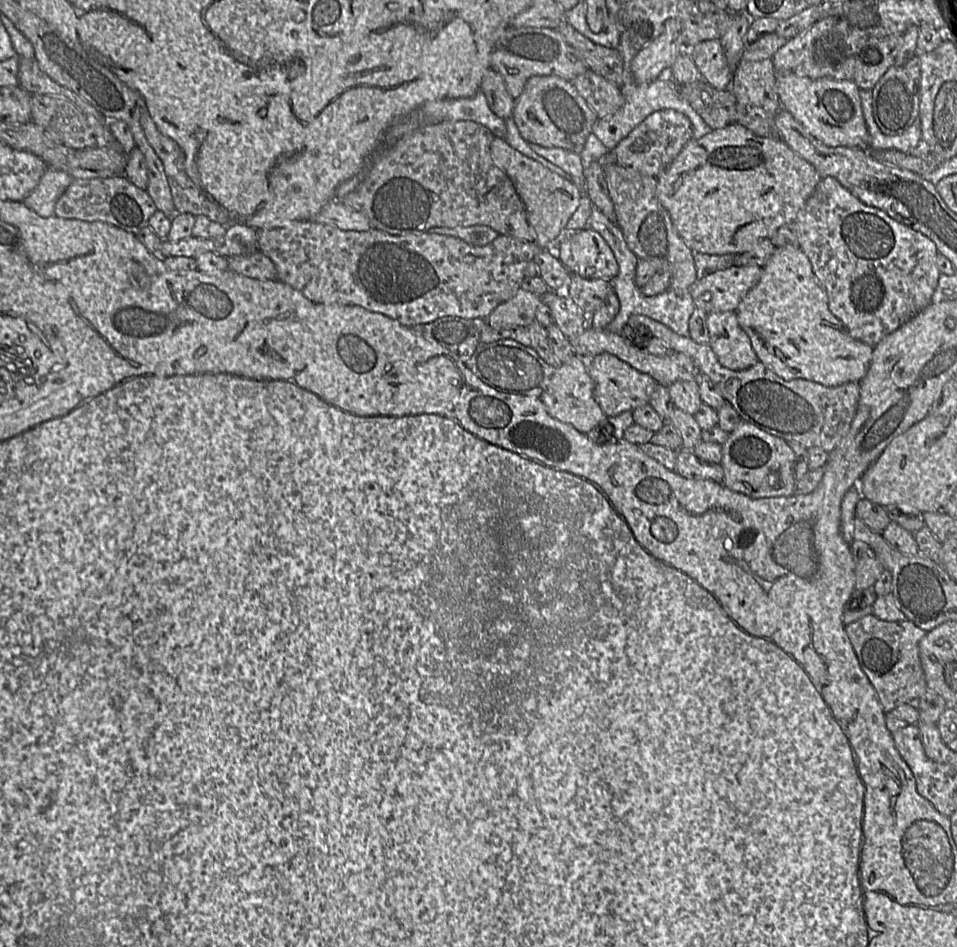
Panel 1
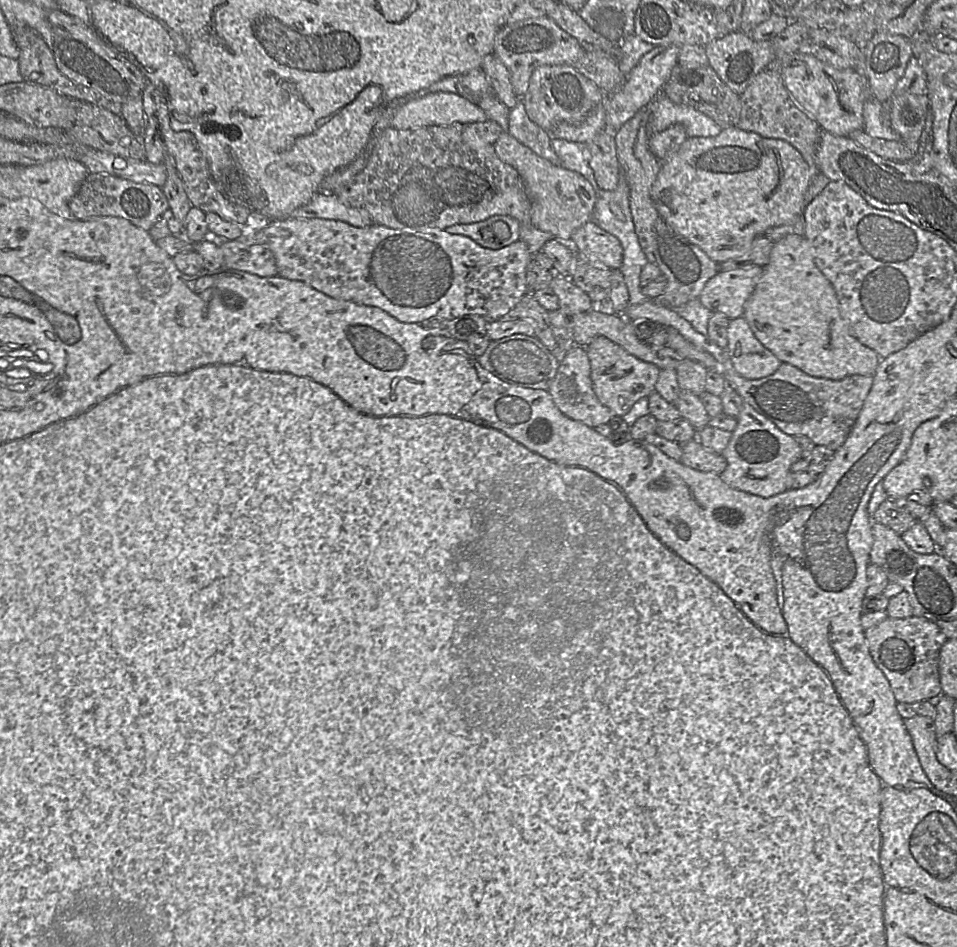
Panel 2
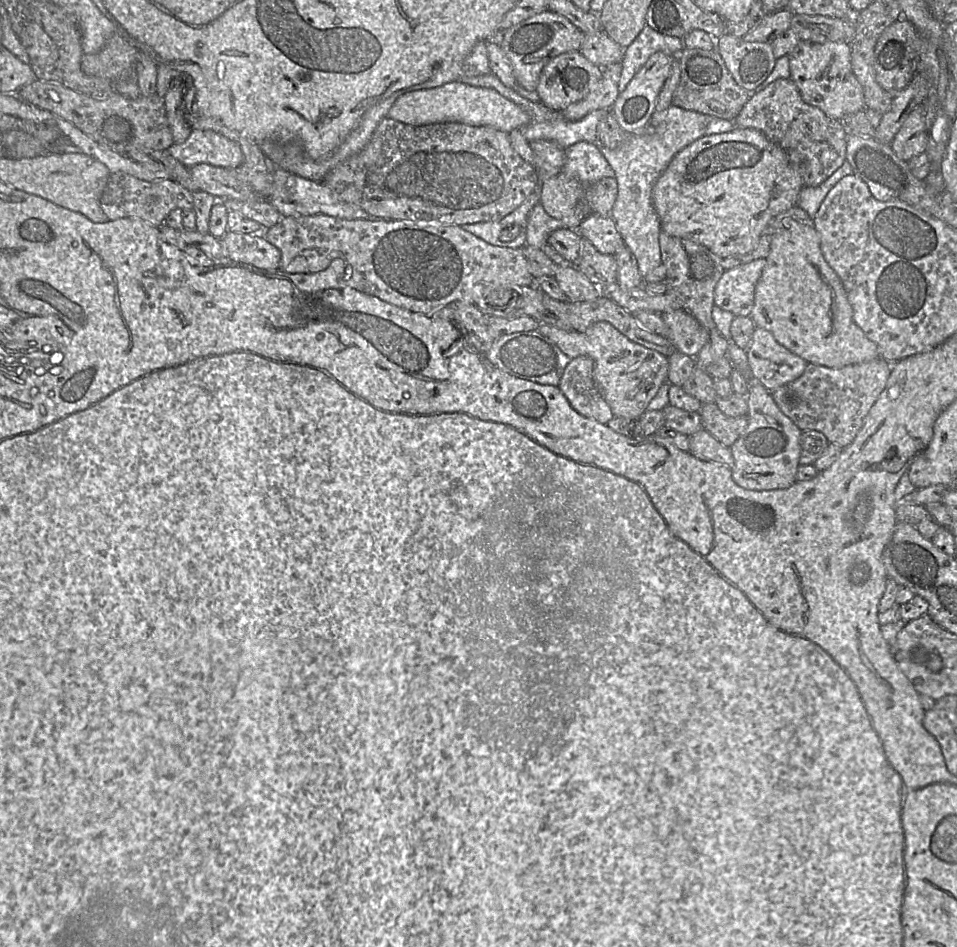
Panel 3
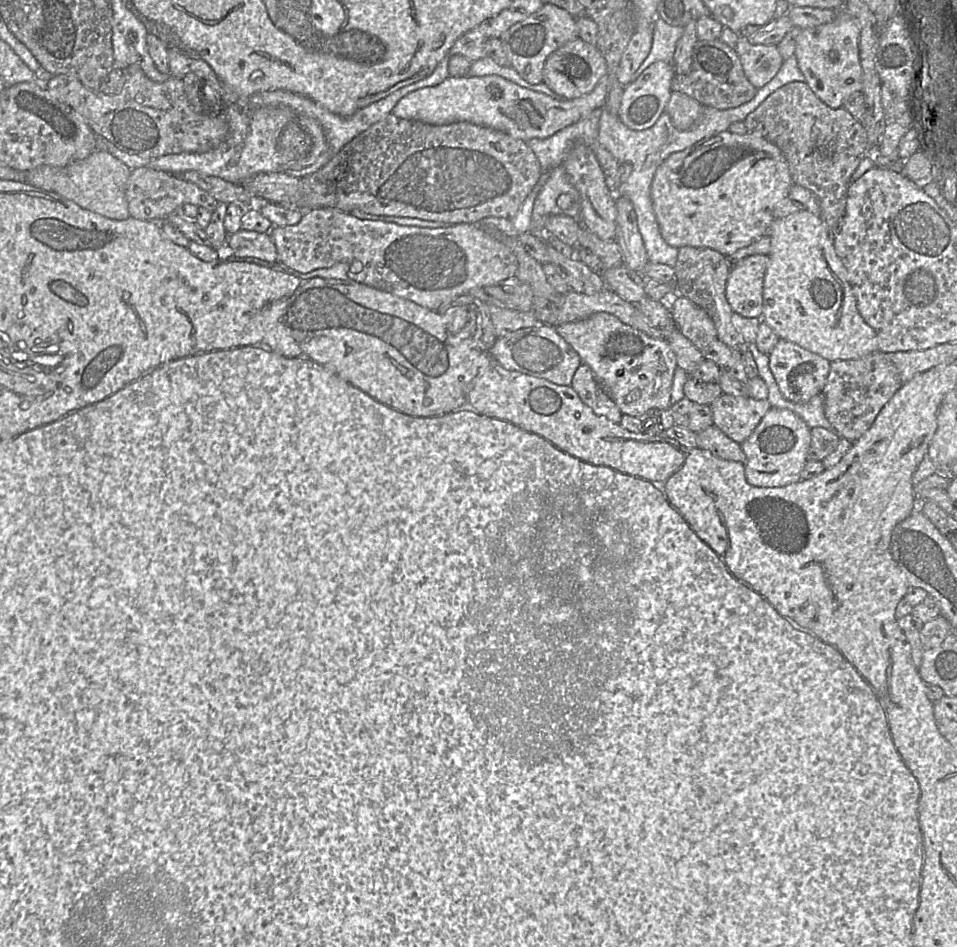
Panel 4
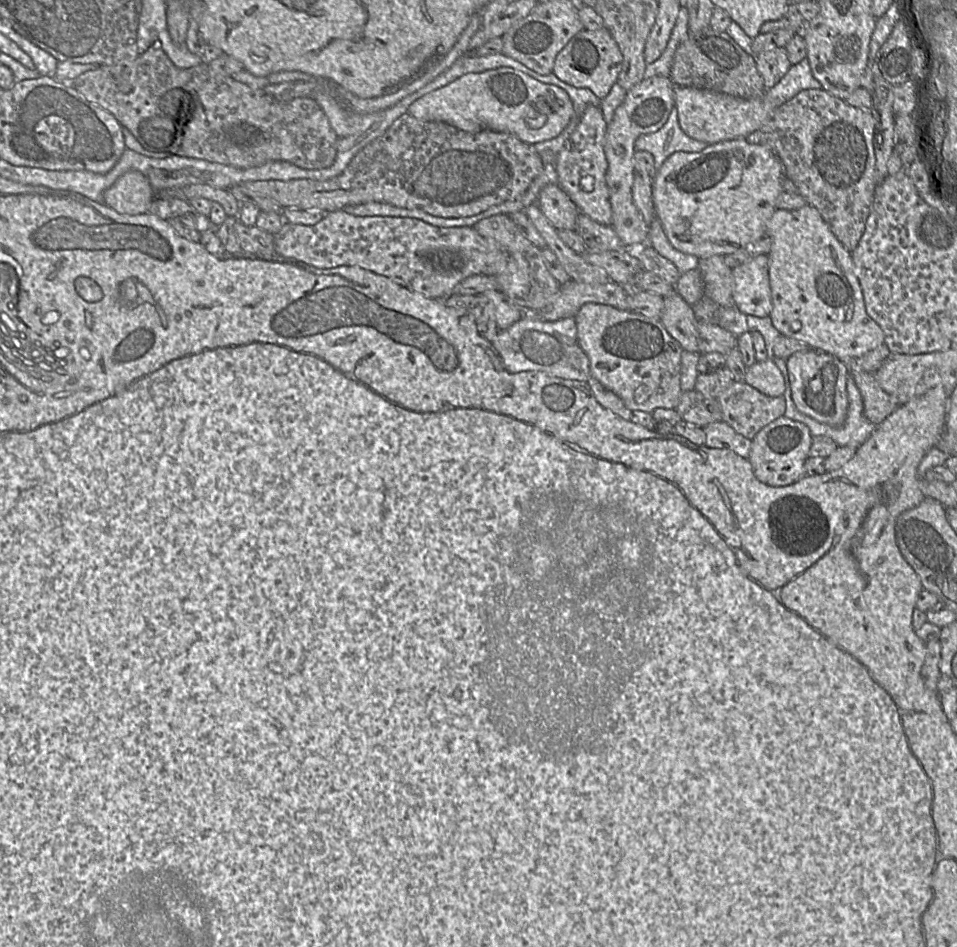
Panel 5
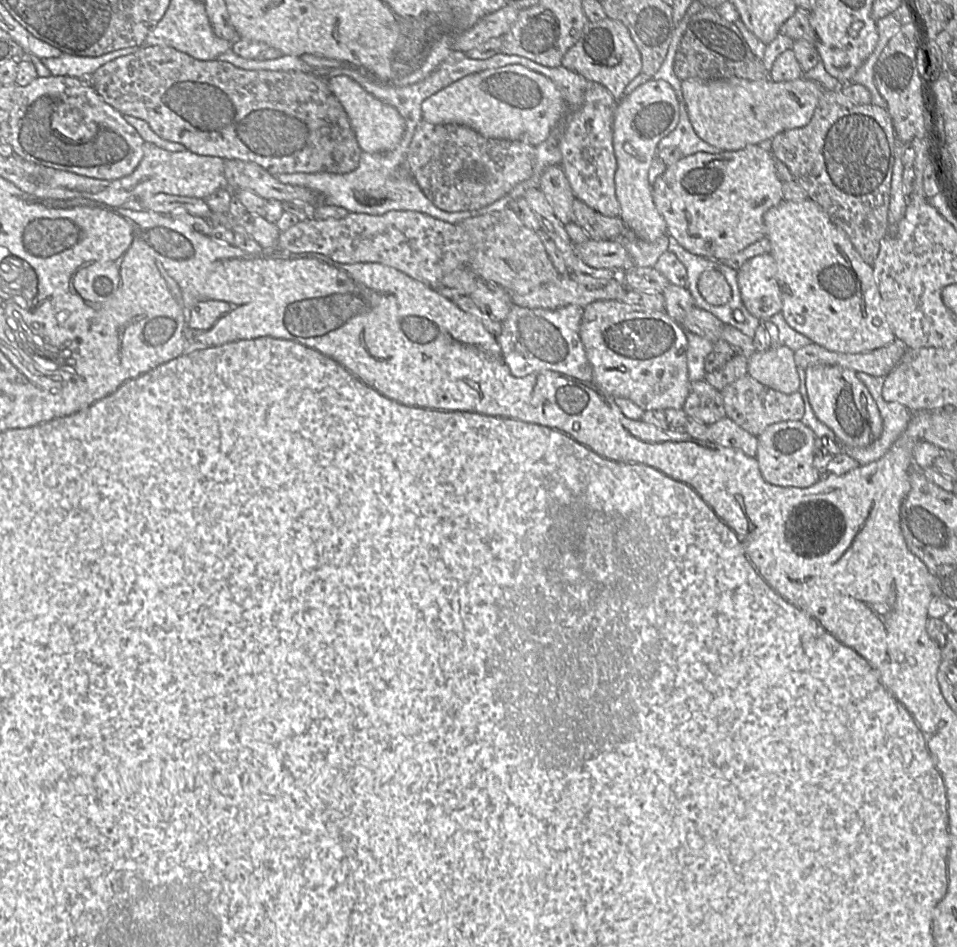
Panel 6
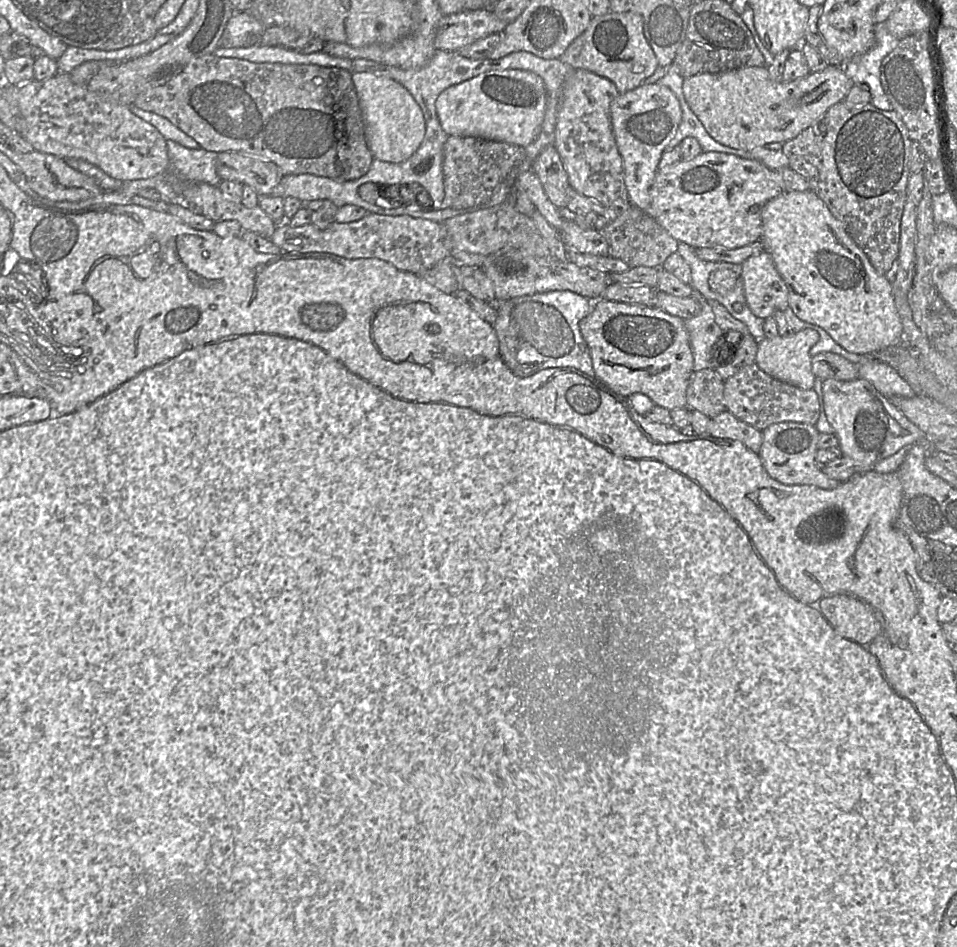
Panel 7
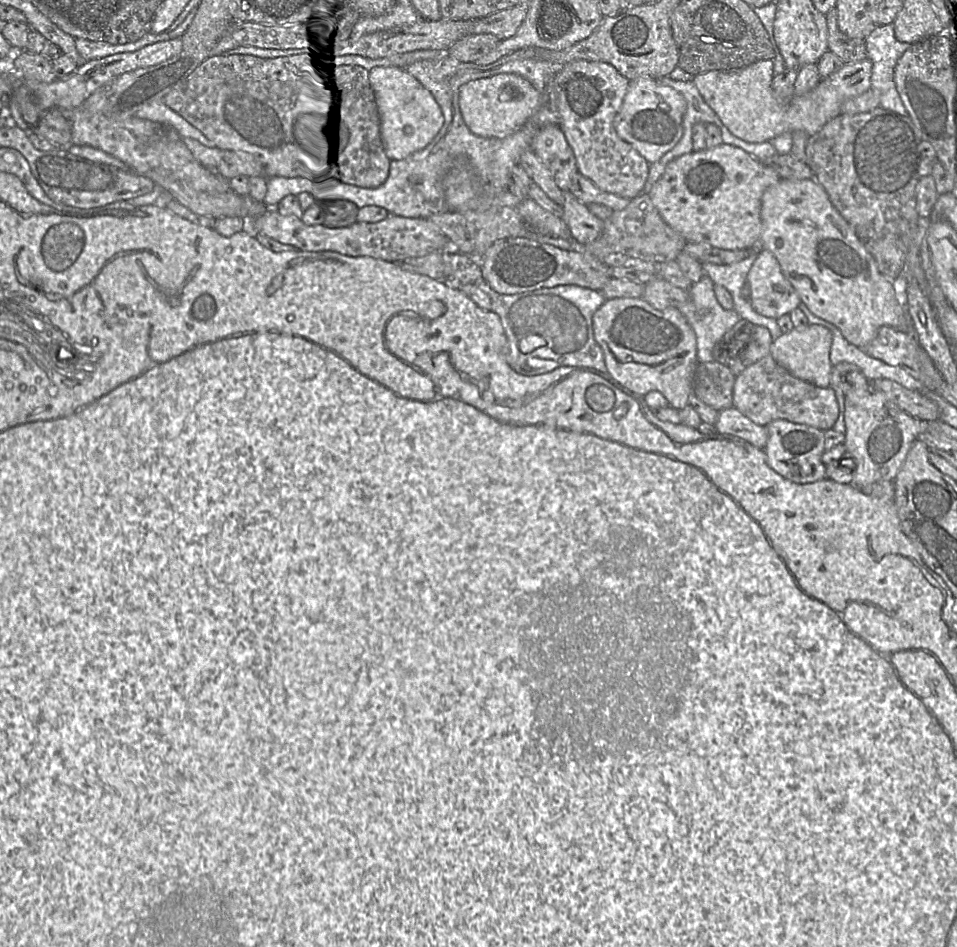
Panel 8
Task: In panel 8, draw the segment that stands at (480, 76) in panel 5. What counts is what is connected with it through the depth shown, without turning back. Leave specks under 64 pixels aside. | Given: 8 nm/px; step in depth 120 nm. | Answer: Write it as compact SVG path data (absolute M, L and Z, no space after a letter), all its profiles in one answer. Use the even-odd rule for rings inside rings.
M501 73L469 81L459 92L459 106L470 131L484 138L504 138L518 130L539 108L540 94L522 76Z

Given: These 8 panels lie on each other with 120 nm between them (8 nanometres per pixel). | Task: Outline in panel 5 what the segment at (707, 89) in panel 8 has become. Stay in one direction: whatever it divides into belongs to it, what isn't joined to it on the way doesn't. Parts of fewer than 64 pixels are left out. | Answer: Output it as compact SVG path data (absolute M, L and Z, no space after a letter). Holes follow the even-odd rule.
M675 85L675 108L681 129L691 138L715 144L738 138L745 139L759 131L776 105L771 105L764 95L755 99L742 99L724 93Z

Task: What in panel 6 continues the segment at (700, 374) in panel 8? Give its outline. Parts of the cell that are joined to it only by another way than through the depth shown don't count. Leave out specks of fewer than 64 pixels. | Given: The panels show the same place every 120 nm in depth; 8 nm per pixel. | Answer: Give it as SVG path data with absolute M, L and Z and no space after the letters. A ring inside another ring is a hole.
M706 380L690 382L689 394L682 409L687 417L708 426L726 417L721 392Z

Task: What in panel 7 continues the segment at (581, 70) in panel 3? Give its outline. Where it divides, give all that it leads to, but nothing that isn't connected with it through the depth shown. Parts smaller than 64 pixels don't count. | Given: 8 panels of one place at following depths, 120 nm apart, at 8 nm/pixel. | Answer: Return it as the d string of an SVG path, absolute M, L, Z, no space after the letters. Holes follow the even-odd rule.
M609 11L599 17L593 17L588 28L567 48L560 60L574 69L584 69L612 81L620 94L633 90L646 78L650 77L658 68L657 58L647 42L643 31L641 15L632 12L616 13Z

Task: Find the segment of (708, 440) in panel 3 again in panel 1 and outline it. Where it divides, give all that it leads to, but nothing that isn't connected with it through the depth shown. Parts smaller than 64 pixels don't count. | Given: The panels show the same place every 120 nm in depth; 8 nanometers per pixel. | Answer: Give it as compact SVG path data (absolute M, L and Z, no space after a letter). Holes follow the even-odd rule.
M680 448L676 451L674 471L684 478L692 480L712 480L723 483L724 472L720 464L701 461L692 450Z

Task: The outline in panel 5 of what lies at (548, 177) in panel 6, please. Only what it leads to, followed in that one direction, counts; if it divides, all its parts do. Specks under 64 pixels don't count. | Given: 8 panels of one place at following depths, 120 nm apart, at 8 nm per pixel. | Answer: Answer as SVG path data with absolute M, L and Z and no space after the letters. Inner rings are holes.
M558 183L544 187L537 204L558 231L575 230L579 208Z

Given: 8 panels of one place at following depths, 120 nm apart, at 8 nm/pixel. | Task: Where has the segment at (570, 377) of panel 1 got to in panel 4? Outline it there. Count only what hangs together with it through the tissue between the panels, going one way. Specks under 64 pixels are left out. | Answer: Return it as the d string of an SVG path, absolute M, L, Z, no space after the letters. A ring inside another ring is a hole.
M582 363L577 368L570 386L596 415L604 416L613 423L619 424L623 413L597 383L587 364Z

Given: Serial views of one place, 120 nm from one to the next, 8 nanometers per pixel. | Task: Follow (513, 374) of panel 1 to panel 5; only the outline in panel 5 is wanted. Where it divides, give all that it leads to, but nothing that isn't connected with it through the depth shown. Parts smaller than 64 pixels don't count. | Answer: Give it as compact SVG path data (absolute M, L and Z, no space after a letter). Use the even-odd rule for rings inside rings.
M523 316L508 329L500 331L493 346L510 373L540 371L554 377L584 382L591 377L589 359L578 343L575 317L546 321Z

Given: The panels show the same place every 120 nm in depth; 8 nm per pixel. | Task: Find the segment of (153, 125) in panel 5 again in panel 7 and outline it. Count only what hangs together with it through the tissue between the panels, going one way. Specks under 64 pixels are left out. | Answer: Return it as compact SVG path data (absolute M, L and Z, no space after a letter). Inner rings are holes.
M214 53L204 55L188 63L185 69L164 85L139 94L133 106L167 118L175 126L193 138L200 148L216 153L228 151L255 155L273 162L283 175L312 174L329 177L337 181L355 180L365 175L371 167L374 156L370 151L364 129L364 120L352 72L339 67L322 67L313 64L255 63L238 58L218 57Z

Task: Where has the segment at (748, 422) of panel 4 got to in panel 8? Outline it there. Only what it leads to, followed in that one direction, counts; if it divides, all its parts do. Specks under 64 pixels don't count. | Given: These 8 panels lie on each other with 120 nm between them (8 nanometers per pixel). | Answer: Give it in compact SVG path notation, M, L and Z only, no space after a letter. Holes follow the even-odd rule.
M770 354L746 367L736 377L733 407L760 426L767 426L772 421L782 419L809 425L822 431L832 428L840 415L833 388L818 387L793 376L777 364Z

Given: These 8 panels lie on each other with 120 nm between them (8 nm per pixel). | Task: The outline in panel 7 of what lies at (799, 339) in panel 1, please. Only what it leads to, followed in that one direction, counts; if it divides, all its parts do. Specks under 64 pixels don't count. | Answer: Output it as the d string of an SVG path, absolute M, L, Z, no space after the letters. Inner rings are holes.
M783 192L764 205L761 218L760 242L787 286L788 307L797 318L820 327L842 348L854 354L873 355L904 342L903 324L893 295L892 274L883 275L871 265L843 224L814 192Z

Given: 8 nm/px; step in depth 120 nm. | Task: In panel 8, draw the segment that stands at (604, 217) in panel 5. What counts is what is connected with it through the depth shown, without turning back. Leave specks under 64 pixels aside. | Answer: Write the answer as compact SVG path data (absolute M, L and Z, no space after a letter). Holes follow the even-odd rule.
M587 60L565 64L553 80L560 128L574 154L578 172L602 191L631 201L642 193L650 164L629 143L621 140L613 127L629 85L630 80L611 64Z

